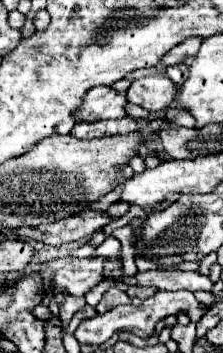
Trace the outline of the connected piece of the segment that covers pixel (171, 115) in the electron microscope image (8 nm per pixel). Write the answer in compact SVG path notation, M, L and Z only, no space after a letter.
M167 108L165 110L165 118L169 122L175 122L175 124L185 126L185 128L193 128L195 126L195 118L191 114L187 114L187 110L181 110L181 108Z

